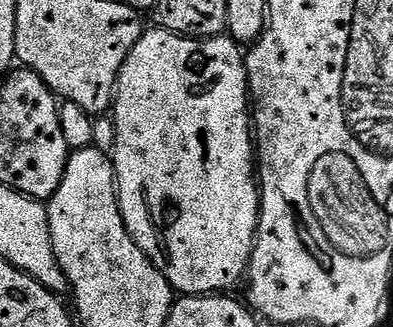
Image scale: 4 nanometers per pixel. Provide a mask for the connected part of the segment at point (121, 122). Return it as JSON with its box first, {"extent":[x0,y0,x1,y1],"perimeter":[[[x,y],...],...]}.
{"extent":[113,28,261,296],"perimeter":[[[162,28],[144,29],[143,35],[137,40],[137,44],[133,48],[133,52],[129,52],[129,56],[125,60],[125,64],[119,73],[119,83],[115,86],[115,100],[113,103],[113,117],[115,119],[115,127],[117,128],[117,140],[113,151],[113,161],[115,164],[115,185],[119,188],[119,207],[121,208],[121,216],[125,220],[125,228],[133,236],[135,243],[143,249],[151,258],[152,264],[165,276],[165,280],[171,285],[171,289],[183,296],[193,294],[217,294],[227,292],[230,286],[235,286],[244,281],[247,266],[251,263],[251,253],[255,247],[255,234],[259,231],[259,199],[261,191],[257,181],[257,151],[253,141],[253,114],[249,109],[249,91],[247,88],[247,64],[245,61],[244,51],[241,49],[240,43],[236,42],[230,36],[220,36],[217,38],[184,38],[181,34],[175,34],[171,30]]]}

